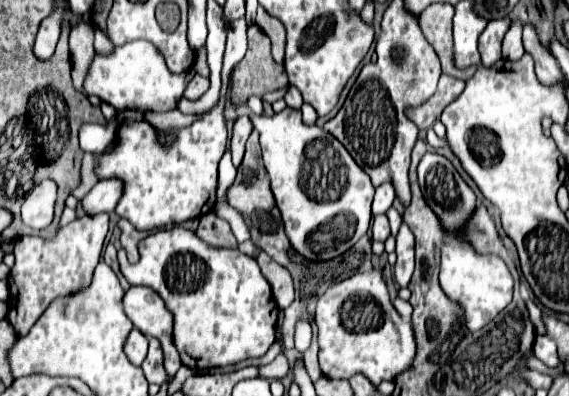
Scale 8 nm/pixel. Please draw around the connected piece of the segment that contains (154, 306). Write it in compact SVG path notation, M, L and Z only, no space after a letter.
M132 285L124 293L122 303L134 327L140 329L146 337L156 337L162 343L164 369L170 377L174 377L176 371L182 367L182 363L172 343L172 315L164 307L164 301L160 299L160 295L150 287Z

